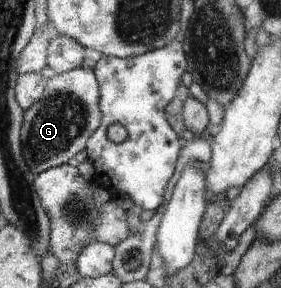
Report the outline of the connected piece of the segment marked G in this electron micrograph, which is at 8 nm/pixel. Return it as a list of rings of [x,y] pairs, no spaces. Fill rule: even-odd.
[[[76,67],[74,70],[60,73],[51,79],[47,79],[43,90],[43,97],[27,108],[23,114],[21,126],[21,148],[26,166],[38,176],[41,172],[54,168],[64,163],[72,163],[73,157],[86,148],[86,141],[100,126],[102,118],[100,107],[100,89],[93,69],[83,70]]]

